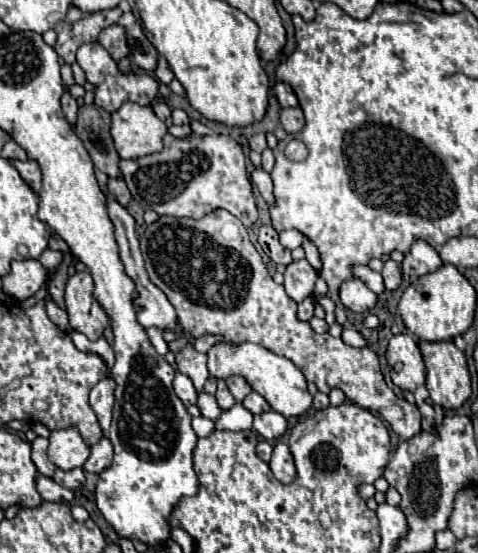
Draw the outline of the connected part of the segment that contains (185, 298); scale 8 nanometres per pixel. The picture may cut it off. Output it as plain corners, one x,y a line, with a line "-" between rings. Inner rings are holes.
212,212
204,216
202,220
190,220
190,218
172,218
162,216
158,222
146,228
146,232
140,236
140,248
146,262
146,272
150,280
168,296
170,304
176,310
176,318
180,322
180,334
188,332
192,338
202,338
206,334
220,336
220,342
228,344
242,344
252,342
258,344
278,356
286,356
292,360
306,380
314,382
320,392
328,394
332,388
340,388
346,398
366,410
378,412
392,430
408,440
414,434
420,432
420,410
416,404
408,404
400,400
384,382
384,376
380,372
378,356
370,348
352,348
342,342
342,338
334,338
332,334
316,334
308,322
300,322
296,318
296,302
286,294
286,290
272,280
268,274
260,254
250,242
250,236
244,228
244,224
234,218
228,212

